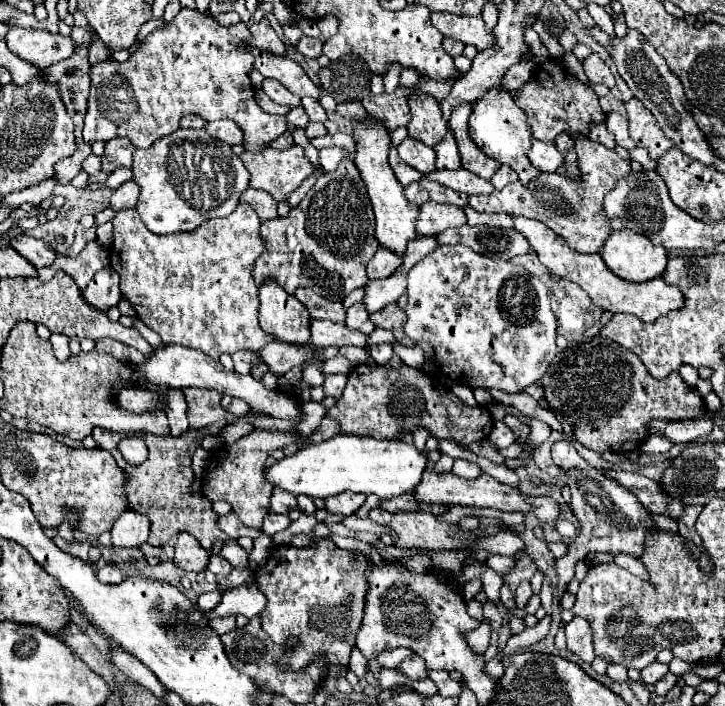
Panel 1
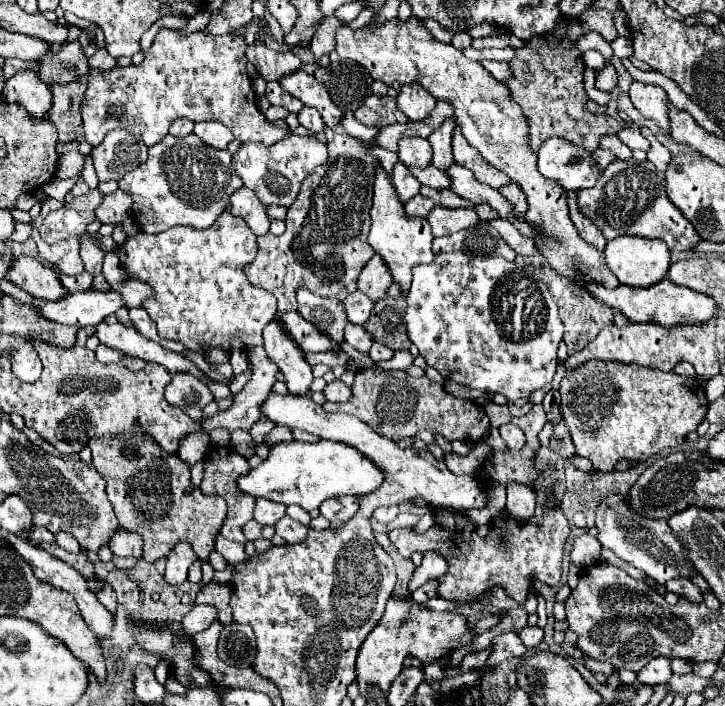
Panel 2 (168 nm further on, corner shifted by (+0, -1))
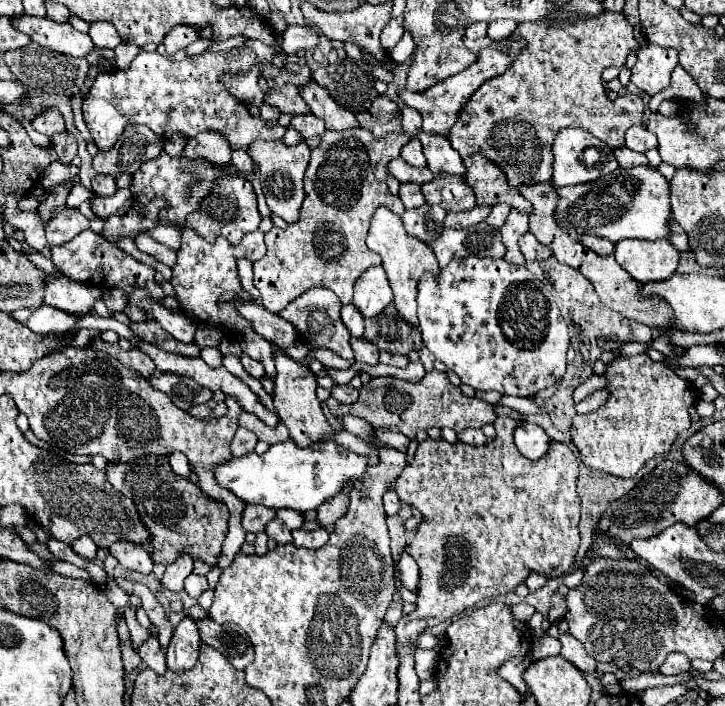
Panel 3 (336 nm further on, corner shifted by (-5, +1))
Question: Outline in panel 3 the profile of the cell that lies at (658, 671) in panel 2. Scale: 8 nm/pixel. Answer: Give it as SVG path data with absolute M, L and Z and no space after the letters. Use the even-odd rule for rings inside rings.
M668 654L664 664L660 666L660 672L666 676L676 676L676 674L684 674L690 670L690 660L682 654Z

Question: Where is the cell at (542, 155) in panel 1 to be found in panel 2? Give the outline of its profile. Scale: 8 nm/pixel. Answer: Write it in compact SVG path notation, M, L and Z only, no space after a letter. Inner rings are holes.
M547 138L547 140L541 144L537 156L539 156L539 172L541 172L545 178L557 182L557 184L559 184L563 190L567 190L567 192L569 192L569 190L591 188L591 186L599 180L599 176L601 176L601 172L605 170L605 166L615 160L615 156L609 154L609 150L597 148L597 150L593 150L593 152L589 152L589 150L585 150L585 148L573 146L571 142L565 142L563 138Z

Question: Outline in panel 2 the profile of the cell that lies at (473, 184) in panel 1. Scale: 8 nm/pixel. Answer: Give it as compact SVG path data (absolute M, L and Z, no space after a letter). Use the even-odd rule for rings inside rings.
M433 164L427 166L427 168L409 168L411 174L423 184L423 186L429 186L429 188L447 188L449 186L449 176L443 172L443 170L437 170Z

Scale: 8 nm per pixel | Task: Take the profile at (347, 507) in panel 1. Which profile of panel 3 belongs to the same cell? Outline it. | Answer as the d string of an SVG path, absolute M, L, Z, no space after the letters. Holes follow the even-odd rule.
M340 492L340 496L334 496L330 500L326 500L326 504L322 504L316 512L318 512L318 522L322 526L332 526L336 524L338 518L342 518L348 512L348 494Z

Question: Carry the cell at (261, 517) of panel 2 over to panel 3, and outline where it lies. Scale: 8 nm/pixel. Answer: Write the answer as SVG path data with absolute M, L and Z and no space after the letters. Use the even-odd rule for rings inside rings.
M248 504L242 514L242 526L246 532L262 532L270 520L276 518L276 512L272 508L262 508L258 504Z

